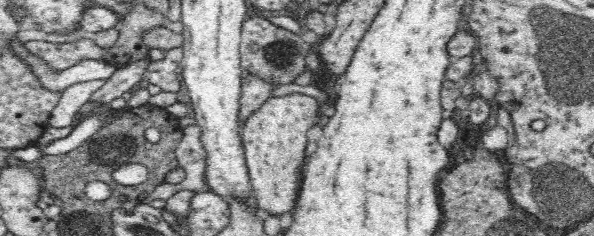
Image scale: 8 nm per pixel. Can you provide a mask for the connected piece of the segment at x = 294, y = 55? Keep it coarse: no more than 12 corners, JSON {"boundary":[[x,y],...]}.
{"boundary":[[244,20],[243,69],[294,82],[312,51],[301,34]]}

